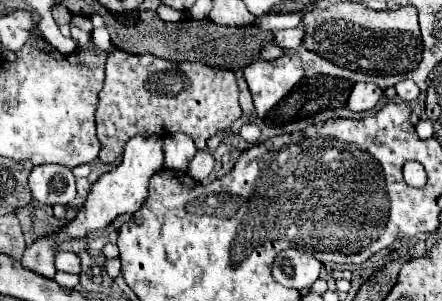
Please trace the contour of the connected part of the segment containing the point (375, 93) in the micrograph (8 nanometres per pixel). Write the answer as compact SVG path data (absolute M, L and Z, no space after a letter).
M356 83L354 89L352 89L352 93L350 93L348 107L352 111L374 109L378 105L378 101L380 101L382 95L384 95L384 89L380 89L374 83Z

